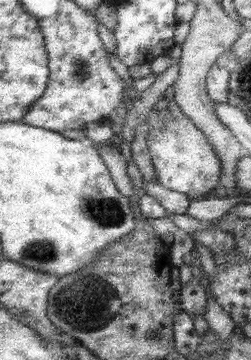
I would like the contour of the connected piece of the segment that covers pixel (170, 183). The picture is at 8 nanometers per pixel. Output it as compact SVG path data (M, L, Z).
M175 100L171 101L169 114L171 118L169 120L163 120L163 122L167 122L165 128L160 130L151 129L149 136L147 136L152 161L155 165L157 176L159 176L158 182L169 189L185 193L190 200L203 200L209 197L211 190L218 185L221 177L223 177L223 164L221 164L215 148L209 144L207 136L203 134L203 131L199 130L188 115L183 113L183 110Z

